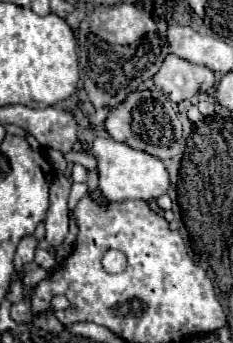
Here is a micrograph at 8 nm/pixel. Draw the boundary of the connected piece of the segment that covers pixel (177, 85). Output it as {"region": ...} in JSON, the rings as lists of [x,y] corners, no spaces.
{"region":[[[168,55],[152,81],[158,89],[162,89],[162,93],[168,95],[172,103],[178,103],[194,97],[200,91],[212,89],[216,85],[216,75],[208,67]]]}

